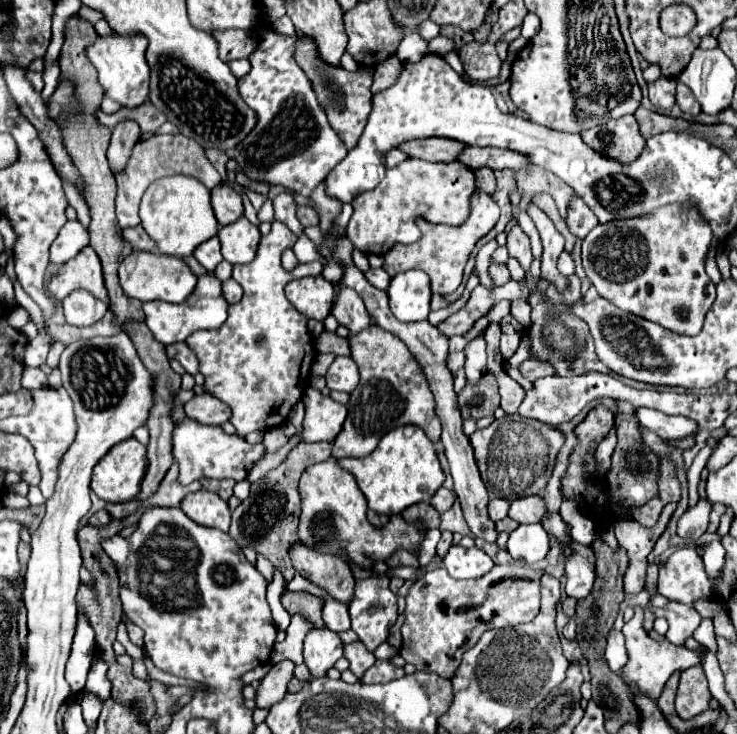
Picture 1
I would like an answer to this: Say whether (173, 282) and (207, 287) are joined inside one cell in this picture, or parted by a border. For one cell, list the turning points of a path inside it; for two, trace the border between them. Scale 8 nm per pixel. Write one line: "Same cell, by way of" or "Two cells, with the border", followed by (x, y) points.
Two cells, with the border (143, 303), (156, 300), (178, 304), (183, 303), (195, 290), (198, 276)

